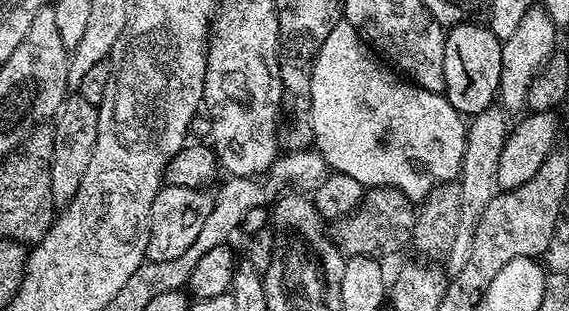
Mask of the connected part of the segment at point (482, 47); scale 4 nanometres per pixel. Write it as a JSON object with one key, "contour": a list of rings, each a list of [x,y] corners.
{"contour":[[[486,24],[450,26],[445,33],[445,87],[443,93],[457,112],[474,115],[492,108],[501,79],[503,42]]]}

